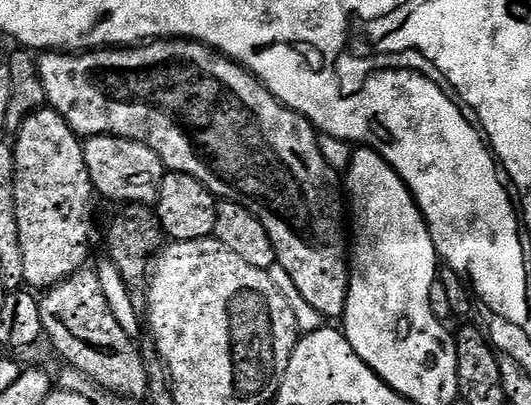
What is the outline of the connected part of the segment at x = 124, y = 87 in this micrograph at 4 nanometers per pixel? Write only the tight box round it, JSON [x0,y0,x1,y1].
[38,38,351,318]

